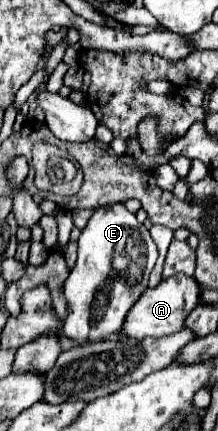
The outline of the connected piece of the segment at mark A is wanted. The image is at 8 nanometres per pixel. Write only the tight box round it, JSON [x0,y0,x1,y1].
[122,272,200,340]

